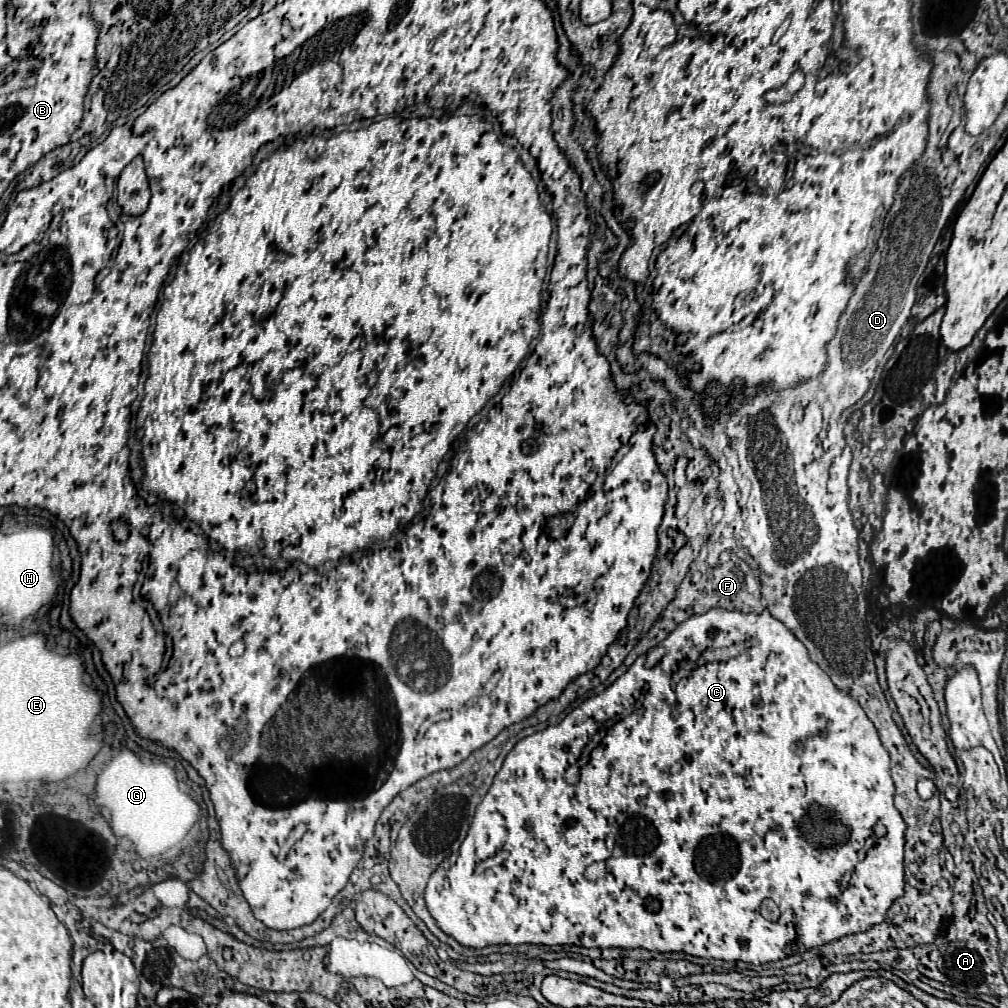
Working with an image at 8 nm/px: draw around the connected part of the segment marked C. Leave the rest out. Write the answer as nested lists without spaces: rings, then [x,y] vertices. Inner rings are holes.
[[[710,609],[708,613],[702,613],[702,615],[694,615],[690,619],[686,619],[682,625],[679,625],[670,635],[668,635],[662,642],[664,646],[667,646],[667,654],[664,657],[666,663],[658,663],[658,667],[654,669],[646,669],[644,667],[644,655],[640,659],[634,661],[634,665],[624,673],[620,675],[608,689],[605,689],[602,693],[590,697],[580,705],[576,707],[574,711],[570,711],[564,721],[560,725],[552,725],[552,727],[546,727],[544,731],[536,731],[534,735],[518,741],[514,745],[514,749],[508,753],[502,769],[498,771],[498,775],[494,777],[494,783],[490,787],[490,791],[484,795],[482,803],[478,805],[476,809],[476,815],[474,815],[474,821],[470,825],[470,831],[464,839],[464,843],[460,845],[458,849],[458,855],[450,859],[450,867],[448,871],[436,871],[426,887],[426,905],[428,905],[428,911],[432,913],[432,917],[436,919],[436,923],[440,925],[440,929],[448,935],[452,935],[460,945],[466,945],[466,947],[488,947],[488,945],[498,945],[498,943],[508,943],[508,945],[522,945],[522,943],[536,943],[536,945],[580,945],[580,947],[622,947],[622,949],[636,949],[636,947],[642,947],[642,949],[650,949],[650,951],[660,951],[660,953],[666,953],[666,951],[684,951],[688,955],[694,955],[694,957],[708,957],[708,959],[722,959],[722,961],[746,961],[746,963],[754,963],[754,965],[762,965],[762,963],[768,963],[768,961],[778,961],[778,959],[784,959],[786,957],[786,947],[788,945],[794,945],[794,943],[802,943],[804,949],[812,949],[812,947],[820,947],[824,943],[830,943],[830,941],[836,941],[844,935],[850,935],[850,933],[860,933],[860,931],[866,931],[870,929],[872,925],[876,923],[882,923],[884,921],[884,915],[888,911],[888,907],[898,899],[902,897],[904,893],[904,831],[906,831],[906,823],[902,821],[900,813],[896,811],[894,807],[894,783],[892,783],[892,777],[890,777],[890,757],[886,753],[886,749],[882,747],[880,743],[880,737],[878,737],[878,731],[874,729],[874,725],[868,721],[866,713],[862,711],[862,707],[848,695],[848,693],[842,693],[834,687],[834,683],[826,677],[826,673],[822,673],[822,669],[818,665],[814,665],[808,657],[808,651],[806,647],[782,625],[782,621],[774,619],[770,613],[762,613],[762,615],[744,615],[740,611],[726,611],[726,609]],[[680,661],[688,661],[692,665],[692,669],[688,671],[688,675],[680,677],[676,685],[672,685],[672,673],[680,669]],[[608,723],[608,735],[604,735],[602,739],[602,745],[596,747],[592,751],[592,761],[588,767],[582,769],[582,775],[580,775],[580,783],[578,785],[568,785],[566,779],[564,779],[564,773],[566,769],[570,767],[570,763],[576,763],[582,749],[592,741],[592,737],[600,731],[600,727],[606,727]],[[596,861],[604,861],[606,863],[606,873],[602,879],[596,879],[596,881],[588,881],[584,871],[588,865],[596,863]],[[646,897],[658,897],[662,907],[658,913],[650,913],[646,911]],[[770,897],[778,903],[778,909],[780,909],[780,921],[778,923],[770,923],[766,921],[762,915],[760,915],[760,903]]]

